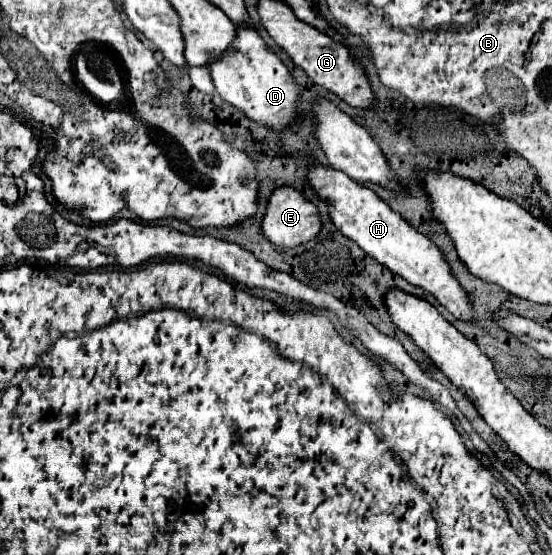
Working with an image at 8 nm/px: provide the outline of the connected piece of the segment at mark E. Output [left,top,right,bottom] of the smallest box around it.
[260,186,320,248]

